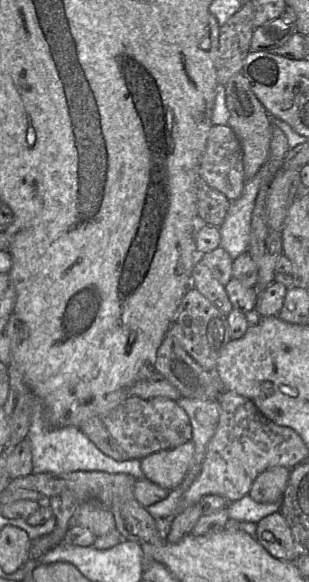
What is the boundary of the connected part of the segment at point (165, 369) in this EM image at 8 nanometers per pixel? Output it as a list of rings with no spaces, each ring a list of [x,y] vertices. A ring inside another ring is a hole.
[[[172,323],[167,330],[162,345],[157,351],[154,365],[155,372],[162,375],[180,393],[182,397],[194,400],[217,400],[225,391],[216,369],[206,370],[200,366],[183,348],[183,328],[178,323]]]

